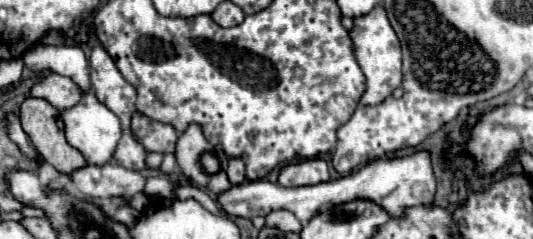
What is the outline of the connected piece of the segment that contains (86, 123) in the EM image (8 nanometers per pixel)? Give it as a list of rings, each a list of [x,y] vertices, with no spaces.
[[[86,92],[80,100],[80,104],[72,106],[72,108],[66,108],[64,112],[60,112],[62,120],[64,120],[64,126],[66,126],[66,140],[68,144],[72,144],[76,150],[80,150],[86,160],[90,164],[106,164],[112,160],[112,152],[120,140],[120,120],[118,116],[108,110],[104,104],[98,102],[98,98],[94,96],[94,92]]]

